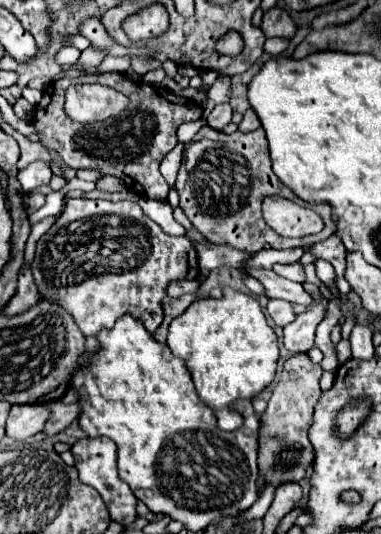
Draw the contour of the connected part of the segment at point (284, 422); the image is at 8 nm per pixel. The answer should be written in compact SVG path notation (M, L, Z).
M294 354L294 356L290 356L290 358L284 362L284 370L282 370L282 374L280 374L280 380L278 380L274 392L272 392L272 398L268 400L268 408L266 408L266 412L262 414L262 430L264 430L264 434L260 434L260 436L266 436L266 440L264 440L264 444L262 444L262 452L260 452L260 456L258 456L258 466L260 466L260 476L266 478L266 484L280 486L280 484L284 484L284 482L302 482L304 476L306 476L306 472L308 472L308 468L312 466L312 462L314 462L314 446L312 446L310 440L308 440L308 428L310 428L310 416L314 414L314 404L318 402L318 396L322 394L320 384L318 384L322 372L324 372L322 366L320 366L320 364L314 364L314 362L308 358L308 354Z

